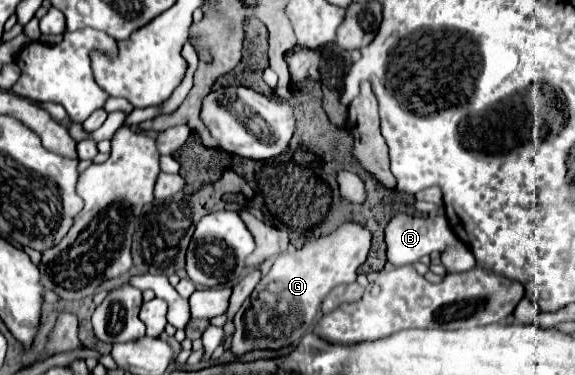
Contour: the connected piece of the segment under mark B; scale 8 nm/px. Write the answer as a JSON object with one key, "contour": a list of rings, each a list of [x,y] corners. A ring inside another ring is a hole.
{"contour":[[[397,214],[385,228],[385,242],[387,242],[387,260],[393,266],[415,264],[417,260],[421,260],[423,256],[429,256],[431,252],[441,254],[442,263],[448,273],[463,272],[475,266],[475,256],[451,232],[447,218],[413,218],[407,214]]]}

